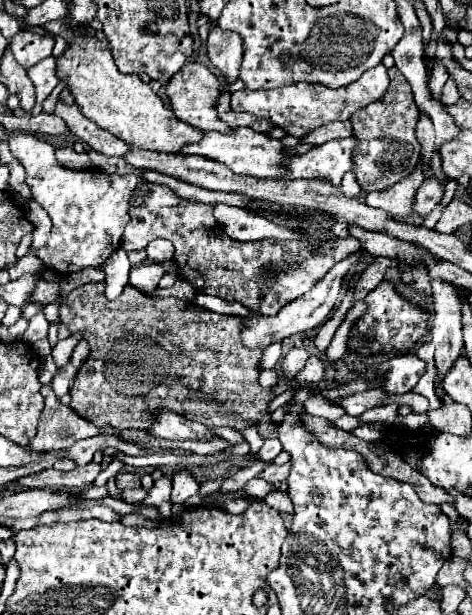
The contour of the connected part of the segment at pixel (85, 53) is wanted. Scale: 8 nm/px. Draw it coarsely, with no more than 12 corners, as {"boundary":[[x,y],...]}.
{"boundary":[[106,41],[58,57],[88,119],[136,149],[180,153],[204,137]]}

